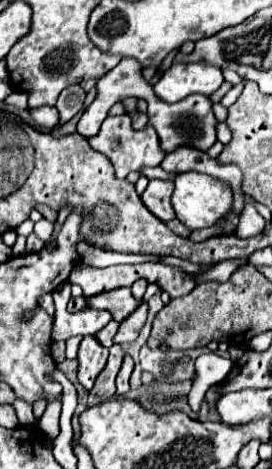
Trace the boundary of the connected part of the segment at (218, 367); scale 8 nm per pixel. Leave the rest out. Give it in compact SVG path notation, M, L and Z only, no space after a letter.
M217 353L201 355L195 363L197 377L192 383L192 389L188 394L188 403L191 409L197 413L205 399L205 393L211 385L217 385L217 381L223 381L233 368L231 359L219 357Z

